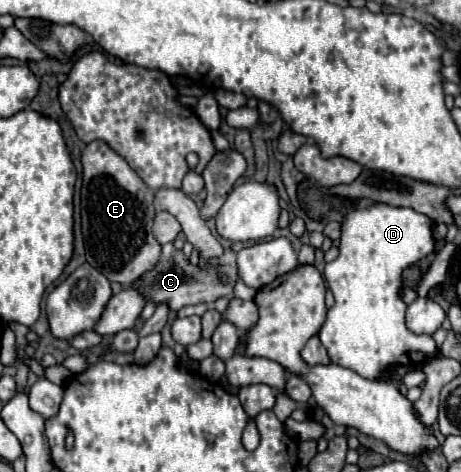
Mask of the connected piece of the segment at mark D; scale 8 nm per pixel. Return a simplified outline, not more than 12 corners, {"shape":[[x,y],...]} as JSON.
{"shape":[[353,209],[323,277],[331,361],[377,379],[437,355],[405,327],[401,273],[431,219]]}

